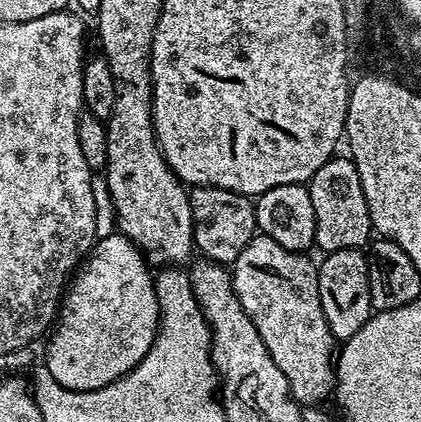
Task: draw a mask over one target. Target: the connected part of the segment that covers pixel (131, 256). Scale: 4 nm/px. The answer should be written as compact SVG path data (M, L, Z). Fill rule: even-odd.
M119 234L97 239L91 252L75 269L70 287L59 305L55 327L47 337L48 353L45 354L43 363L50 370L54 382L79 392L98 390L102 386L110 386L110 382L122 378L134 370L142 358L146 358L156 331L160 328L160 299L156 297L153 273L148 271L148 261L132 241Z

